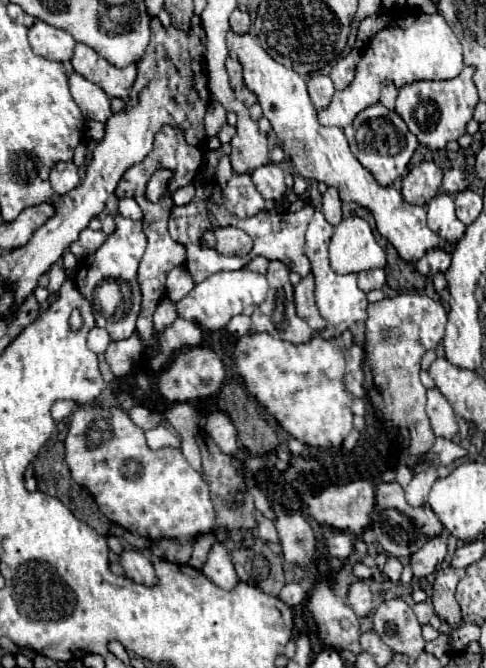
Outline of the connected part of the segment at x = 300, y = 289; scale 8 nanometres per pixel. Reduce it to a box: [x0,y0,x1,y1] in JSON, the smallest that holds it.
[295,273,325,331]

